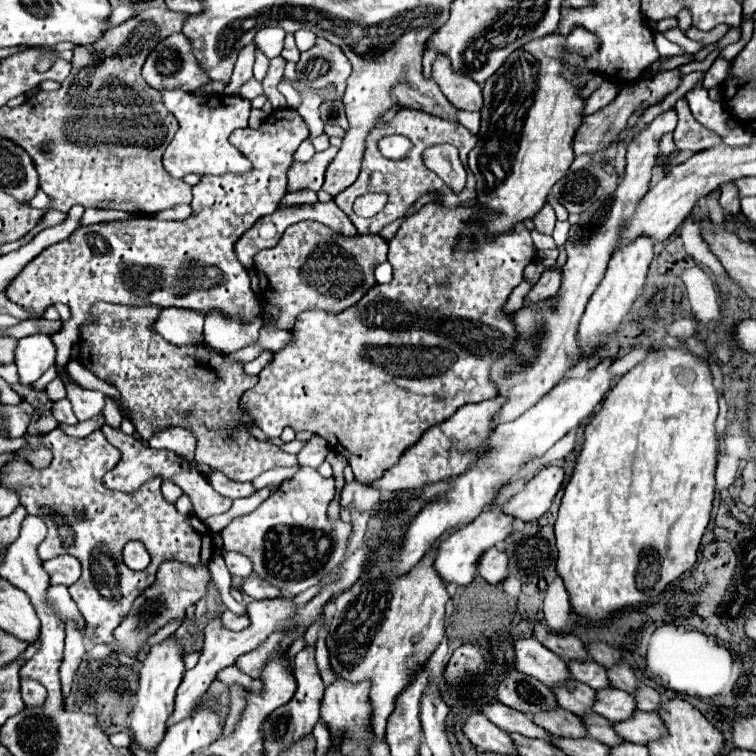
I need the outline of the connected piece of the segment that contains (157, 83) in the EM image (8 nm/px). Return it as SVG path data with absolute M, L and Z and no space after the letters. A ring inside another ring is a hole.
M171 34L151 50L143 66L143 78L157 90L179 88L183 92L193 92L209 82L183 34Z

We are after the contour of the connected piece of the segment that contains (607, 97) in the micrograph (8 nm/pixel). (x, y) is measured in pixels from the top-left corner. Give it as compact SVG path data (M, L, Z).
M605 80L605 82L601 82L601 86L585 100L585 108L583 108L583 112L585 114L593 114L593 112L597 112L599 108L603 108L607 102L611 102L615 96L617 96L617 88L615 88L615 84L613 82L609 82L609 80Z

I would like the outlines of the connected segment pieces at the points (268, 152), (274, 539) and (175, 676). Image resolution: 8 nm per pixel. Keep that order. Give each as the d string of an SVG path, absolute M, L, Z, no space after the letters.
M275 110L265 118L261 128L235 130L229 142L251 160L251 170L245 174L221 174L221 176L201 176L197 186L193 186L191 202L192 214L187 220L165 222L155 216L137 216L131 220L115 220L93 226L81 226L71 234L71 238L45 248L33 262L19 272L11 282L7 296L11 302L27 308L31 318L43 318L47 306L57 302L71 308L71 317L63 323L62 329L51 339L57 348L56 365L66 366L71 359L73 344L79 340L79 326L89 318L89 306L93 302L111 302L125 306L159 306L159 308L191 308L201 314L209 310L221 310L225 316L243 316L255 320L261 314L261 306L253 294L251 278L247 268L239 262L235 254L235 242L245 230L249 230L261 216L267 216L279 206L279 200L287 192L287 170L293 162L293 154L303 140L309 138L309 128L297 110Z
M301 468L291 480L283 482L257 510L253 510L247 516L235 518L221 532L223 548L245 554L251 560L255 574L259 574L271 586L277 586L279 590L283 590L283 594L295 596L295 594L319 584L321 580L325 580L343 562L347 542L353 532L353 524L343 522L343 520L337 520L337 522L329 520L327 508L329 508L331 500L333 500L331 478L323 478L313 468Z
M167 638L165 642L153 646L145 662L141 664L135 706L129 714L129 728L133 732L135 742L147 752L153 752L167 732L167 720L175 710L175 692L183 680L183 672L183 646L175 638Z

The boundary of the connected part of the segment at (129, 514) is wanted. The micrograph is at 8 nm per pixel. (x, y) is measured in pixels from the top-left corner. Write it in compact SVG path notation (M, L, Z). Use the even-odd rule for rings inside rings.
M59 428L39 438L31 434L25 436L29 446L19 450L19 454L27 454L41 442L51 448L53 462L45 470L37 470L25 460L9 462L1 470L3 486L17 488L21 504L27 508L27 512L37 514L47 522L49 534L39 546L41 560L71 554L81 562L83 572L81 578L71 586L71 596L85 618L85 636L95 644L111 644L115 640L113 630L123 622L123 618L127 618L135 598L139 598L155 582L159 564L165 560L177 560L189 566L201 564L205 526L195 516L179 514L175 506L163 498L159 476L147 480L139 490L129 494L105 488L101 478L119 462L121 452L107 442L101 430L89 434L87 438L67 436ZM77 508L85 508L85 520L75 520ZM55 516L61 516L63 524L73 528L73 544L63 544L57 532L59 524ZM131 540L141 542L151 554L151 564L141 572L129 570L121 560L121 550Z

